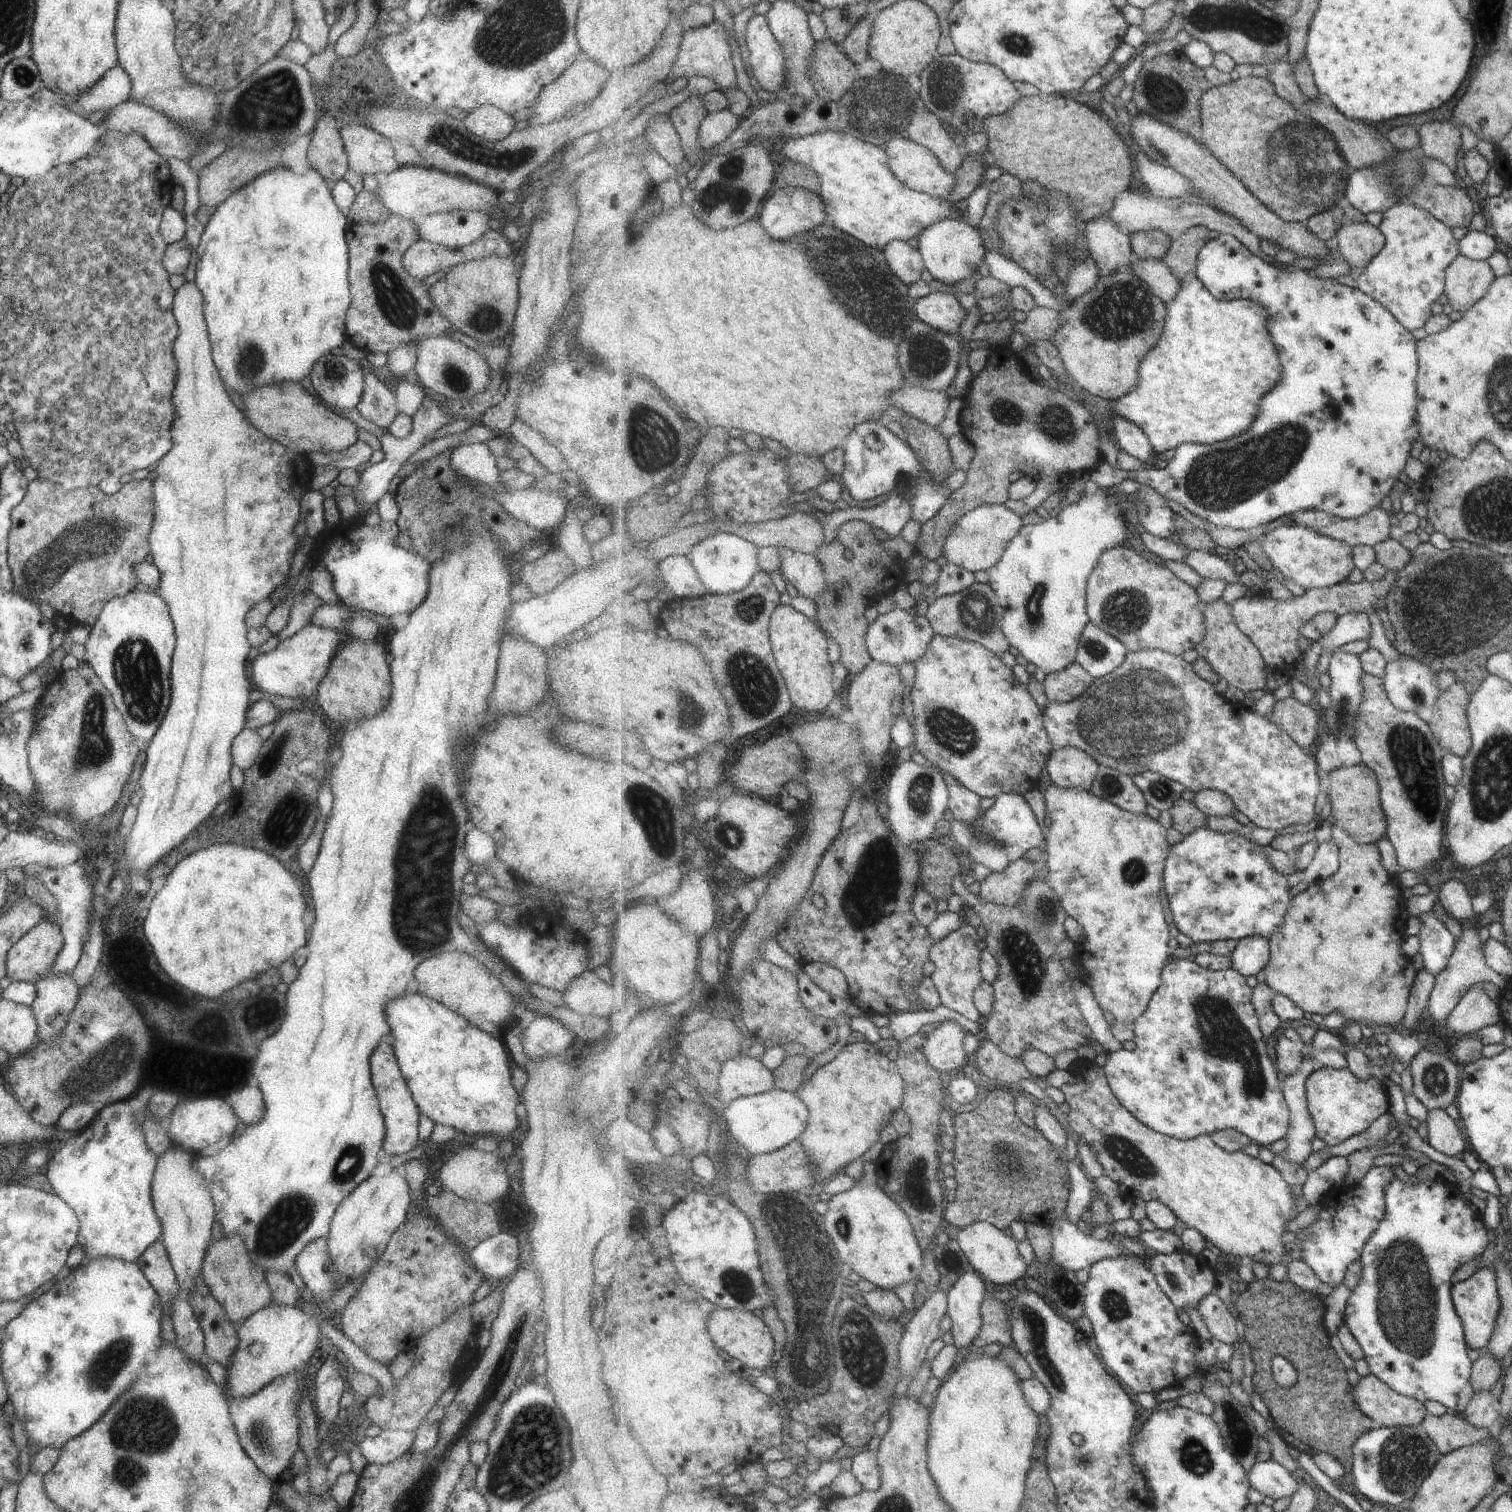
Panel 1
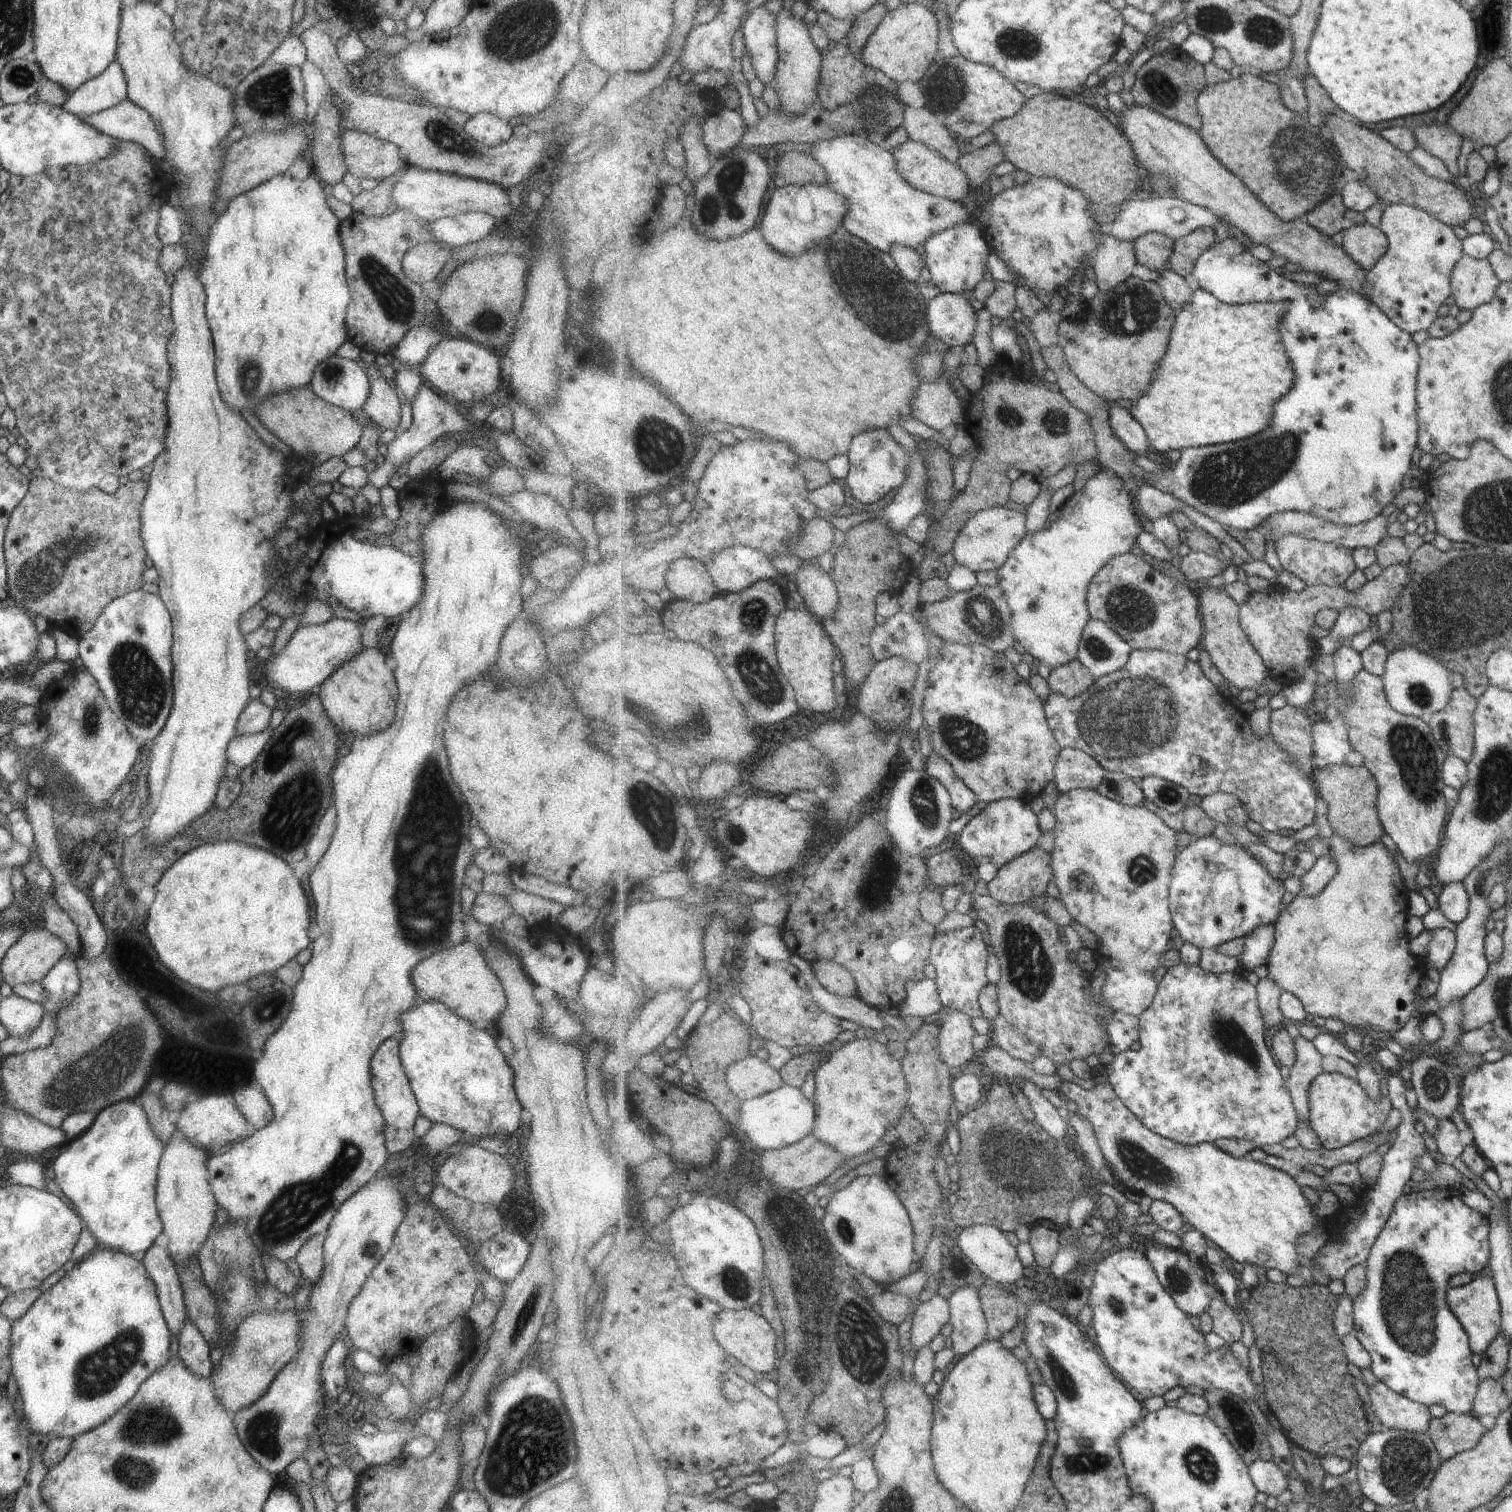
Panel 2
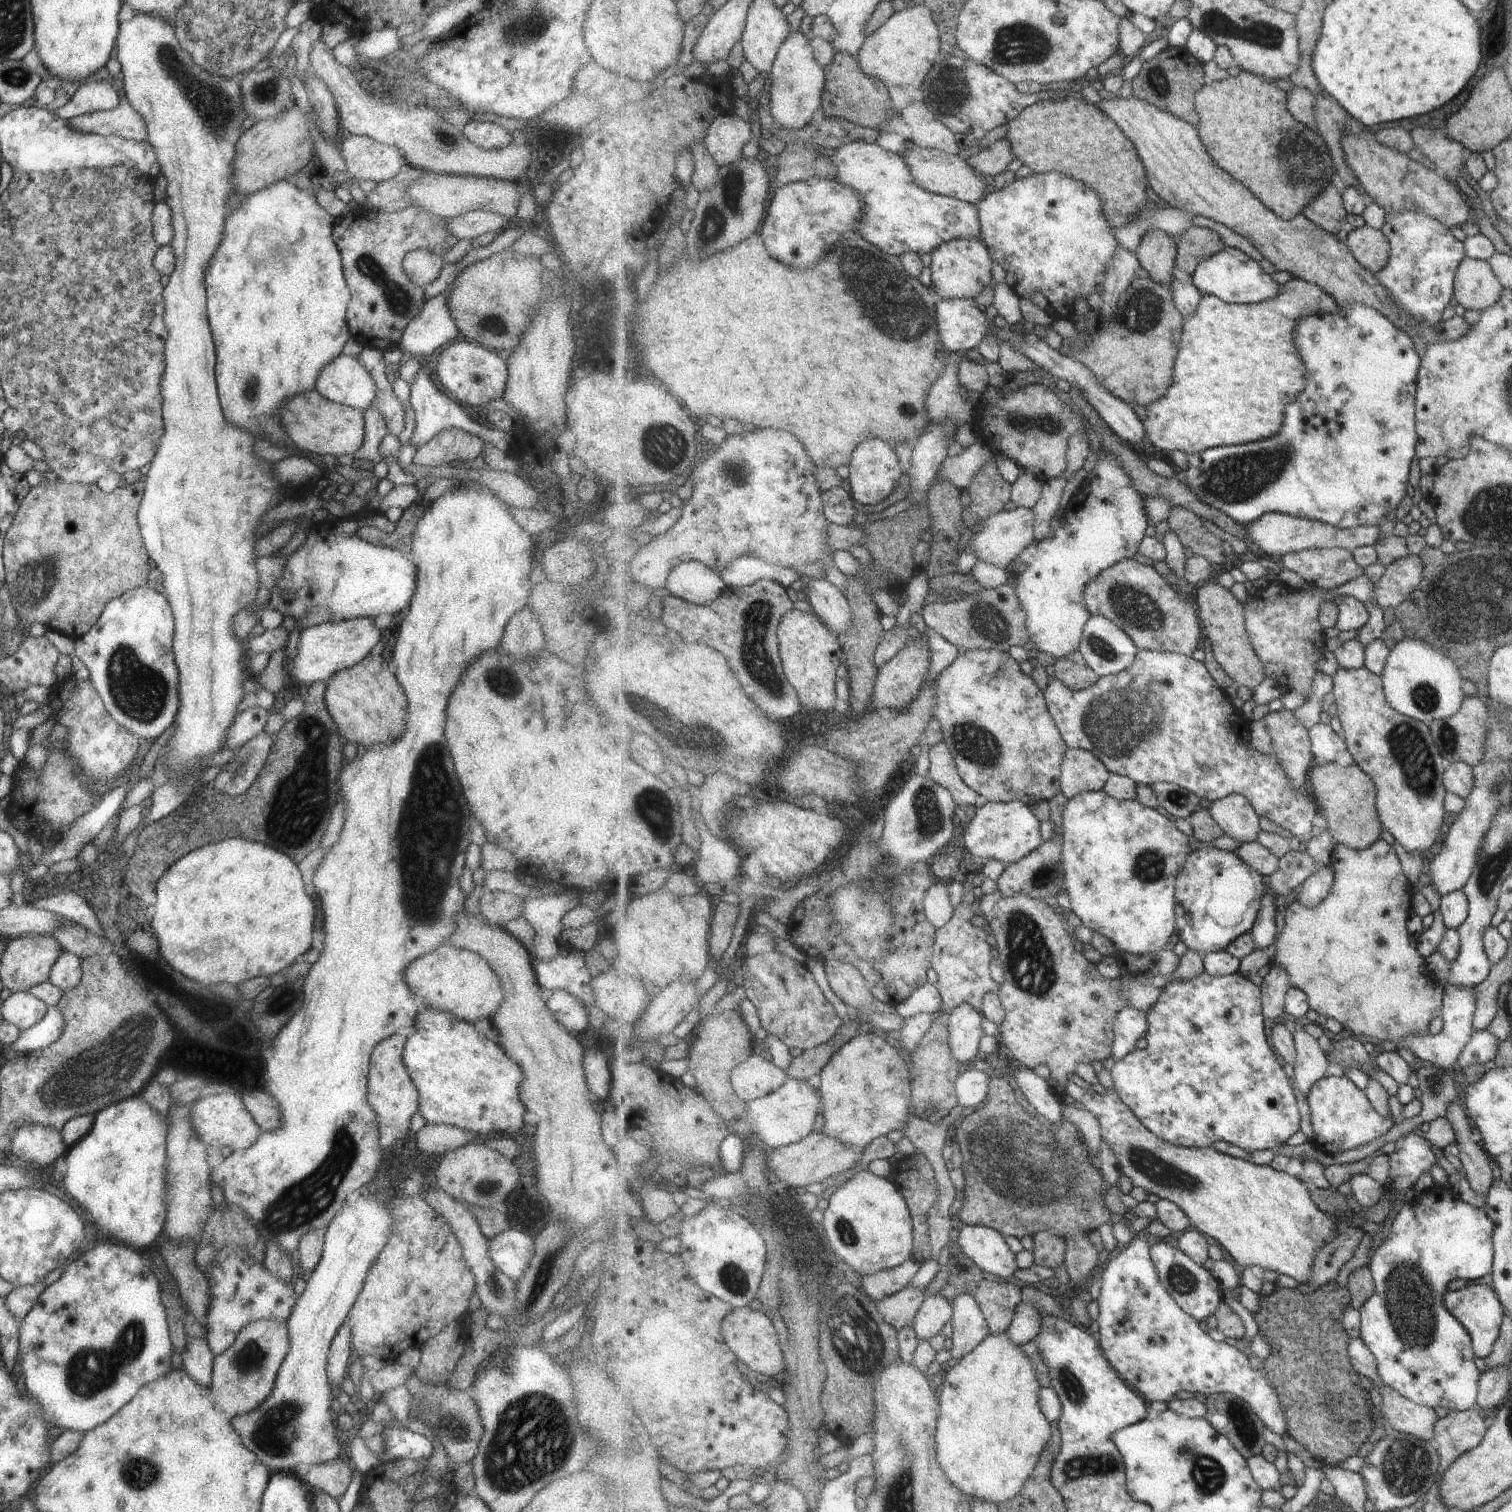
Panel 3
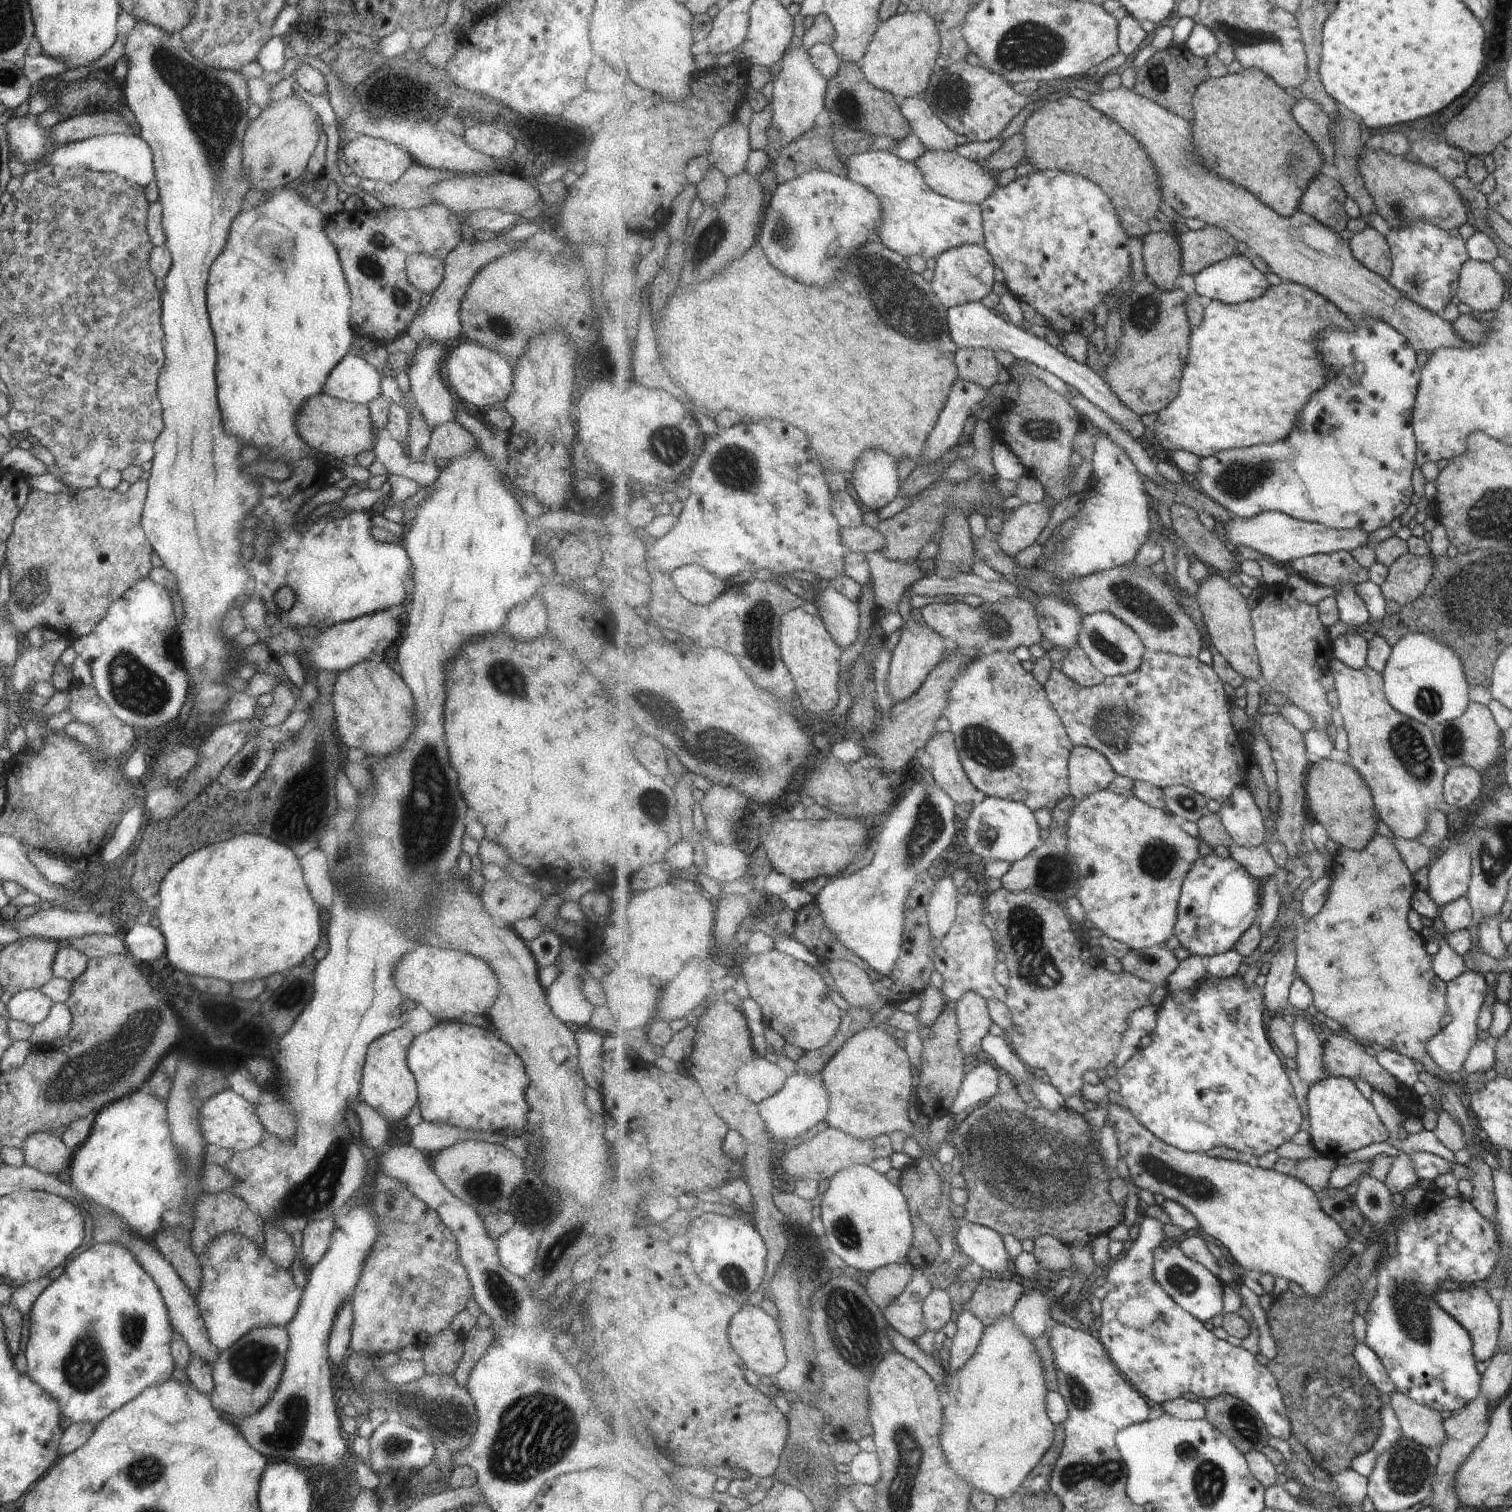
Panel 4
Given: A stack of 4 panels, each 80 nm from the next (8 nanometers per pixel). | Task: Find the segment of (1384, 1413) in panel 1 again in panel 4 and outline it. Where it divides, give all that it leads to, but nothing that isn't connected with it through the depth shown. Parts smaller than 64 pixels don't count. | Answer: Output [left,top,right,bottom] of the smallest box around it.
[1390,1391,1446,1449]

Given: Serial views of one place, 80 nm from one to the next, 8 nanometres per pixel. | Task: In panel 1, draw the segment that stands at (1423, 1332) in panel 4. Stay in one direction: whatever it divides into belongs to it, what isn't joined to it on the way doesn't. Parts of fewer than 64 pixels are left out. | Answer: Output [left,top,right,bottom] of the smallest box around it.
[1343,1178,1490,1414]

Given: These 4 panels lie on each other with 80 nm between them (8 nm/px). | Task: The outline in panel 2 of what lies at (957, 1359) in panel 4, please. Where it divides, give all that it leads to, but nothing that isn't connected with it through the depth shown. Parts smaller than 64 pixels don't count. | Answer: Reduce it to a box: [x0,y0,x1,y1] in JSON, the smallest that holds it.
[947,1284,987,1357]

